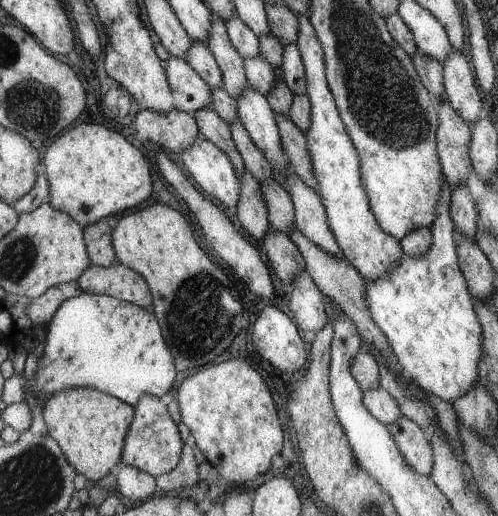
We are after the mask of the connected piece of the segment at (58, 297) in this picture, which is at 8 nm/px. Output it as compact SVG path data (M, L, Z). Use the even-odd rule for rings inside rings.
M77 281L50 287L43 295L31 300L27 314L35 325L46 327L62 303L82 293Z

